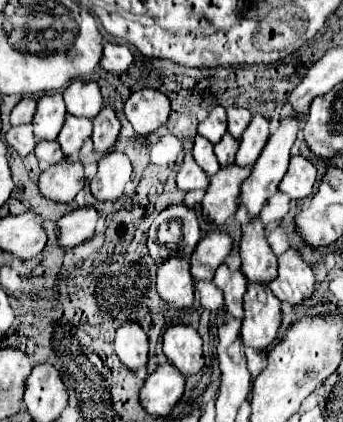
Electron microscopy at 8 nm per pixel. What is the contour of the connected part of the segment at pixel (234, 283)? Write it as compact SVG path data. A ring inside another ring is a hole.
M222 263L222 265L216 269L214 283L216 283L216 287L222 289L222 293L224 293L224 299L226 299L226 305L228 305L228 313L230 313L232 317L242 319L242 317L244 317L242 297L244 297L244 293L246 293L246 285L248 285L248 279L244 277L244 273L240 273L240 269L230 271L230 267Z

